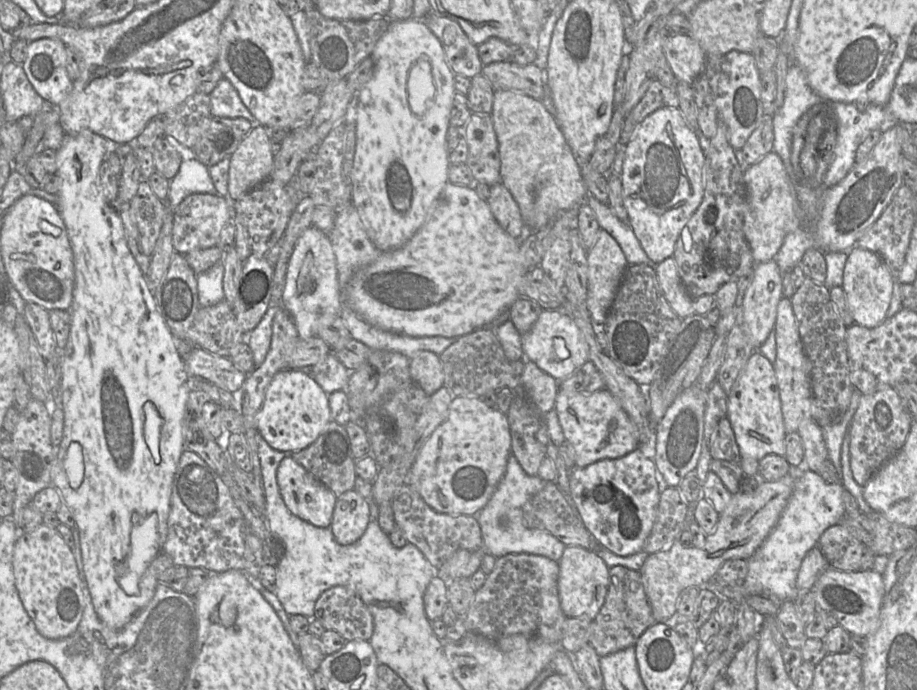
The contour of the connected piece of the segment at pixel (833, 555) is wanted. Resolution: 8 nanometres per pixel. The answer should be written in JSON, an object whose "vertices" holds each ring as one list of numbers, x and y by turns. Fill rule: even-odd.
{"vertices":[[836,524,824,531,818,547,830,566,841,571,859,571,865,549,864,543,844,526]]}

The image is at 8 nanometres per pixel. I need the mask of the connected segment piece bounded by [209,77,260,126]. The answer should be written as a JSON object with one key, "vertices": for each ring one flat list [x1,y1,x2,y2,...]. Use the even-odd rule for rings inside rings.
{"vertices":[[224,77,218,82,209,96,212,117,245,118,253,126,260,125,244,105,233,85]]}

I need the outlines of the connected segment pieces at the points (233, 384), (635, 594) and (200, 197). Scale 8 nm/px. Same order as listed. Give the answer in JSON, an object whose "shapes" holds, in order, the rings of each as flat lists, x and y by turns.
{"shapes":[[[193,347,183,360,191,379,209,381,232,394,240,391,248,375,237,369,229,357,199,347]],[[623,566,611,567,605,602,591,625,589,644,597,655,603,657,635,646,645,630,655,623,640,572]],[[194,193,180,203,173,216,173,247,185,256,193,250,217,246,222,229,232,221,232,202,219,194]]]}

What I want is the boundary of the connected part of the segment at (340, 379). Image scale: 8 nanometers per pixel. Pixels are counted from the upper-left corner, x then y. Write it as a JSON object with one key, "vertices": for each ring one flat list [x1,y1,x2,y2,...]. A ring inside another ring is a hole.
{"vertices":[[330,352,322,361,308,369,309,375,330,394,347,387,350,371]]}

